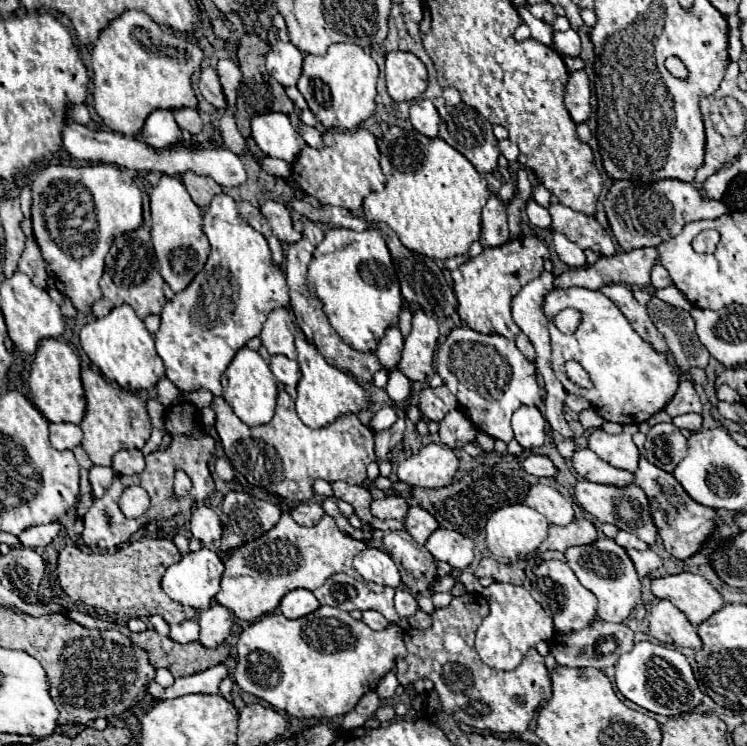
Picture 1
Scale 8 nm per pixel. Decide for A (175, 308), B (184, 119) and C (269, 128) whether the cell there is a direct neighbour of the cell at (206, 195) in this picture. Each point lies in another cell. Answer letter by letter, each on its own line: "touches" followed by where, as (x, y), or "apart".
A: touches (211, 200)
B: apart
C: apart

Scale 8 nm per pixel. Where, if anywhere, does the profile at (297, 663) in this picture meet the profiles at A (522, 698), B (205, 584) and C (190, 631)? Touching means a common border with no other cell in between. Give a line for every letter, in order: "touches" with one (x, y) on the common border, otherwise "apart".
A: touches (406, 650)
B: apart
C: apart

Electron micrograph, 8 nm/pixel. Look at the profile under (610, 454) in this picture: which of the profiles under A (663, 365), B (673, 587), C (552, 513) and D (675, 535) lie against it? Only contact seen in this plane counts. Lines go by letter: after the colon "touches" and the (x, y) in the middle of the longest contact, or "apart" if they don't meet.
A: touches (631, 423)
B: apart
C: apart
D: touches (637, 463)

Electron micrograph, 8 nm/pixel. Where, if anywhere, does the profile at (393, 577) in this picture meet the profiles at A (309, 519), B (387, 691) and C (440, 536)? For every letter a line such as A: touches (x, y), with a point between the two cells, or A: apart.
A: apart
B: apart
C: apart

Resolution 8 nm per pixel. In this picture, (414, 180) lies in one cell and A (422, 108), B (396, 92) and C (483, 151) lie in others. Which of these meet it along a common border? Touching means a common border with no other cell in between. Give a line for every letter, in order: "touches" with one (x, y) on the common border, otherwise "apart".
A: touches (423, 134)
B: apart
C: touches (461, 153)

